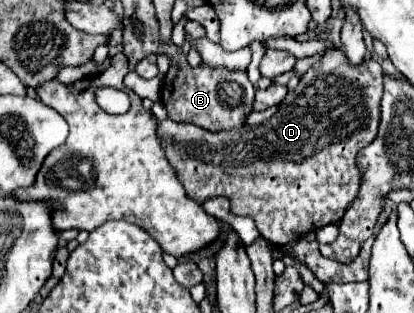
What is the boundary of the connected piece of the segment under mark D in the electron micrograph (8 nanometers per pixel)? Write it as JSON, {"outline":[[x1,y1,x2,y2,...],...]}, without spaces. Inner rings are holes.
{"outline":[[332,49,300,77,298,87,288,91,278,111,256,127,208,131,198,125,166,119,160,121,158,133,168,161,178,169,178,177,192,199,204,203,206,199,226,197,230,201,230,213,252,217,260,235,268,243,282,247,314,229,338,223,344,209,358,195,360,169,356,169,356,155,376,137,382,77,384,71,376,59,362,63,362,67,350,67,342,49]]}

